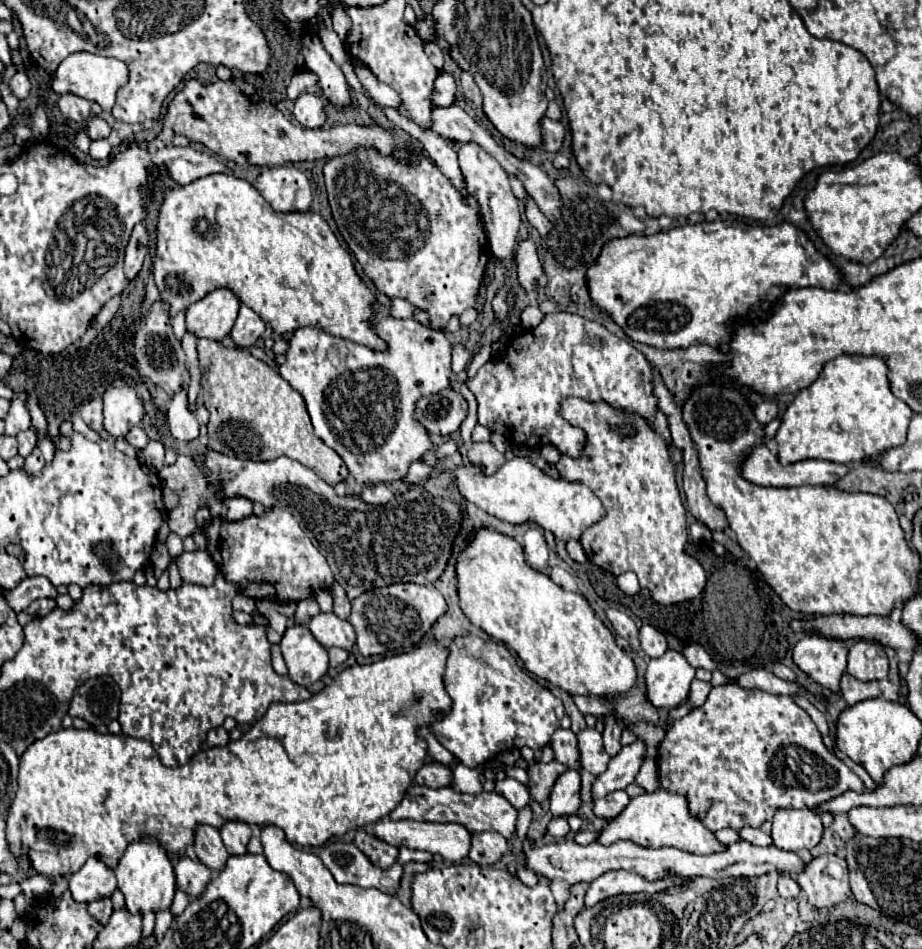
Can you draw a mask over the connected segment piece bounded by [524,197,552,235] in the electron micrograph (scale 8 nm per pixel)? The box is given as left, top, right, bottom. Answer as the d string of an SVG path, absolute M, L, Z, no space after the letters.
M526 197L524 199L524 205L526 205L526 219L528 219L528 223L532 227L536 227L542 235L546 235L552 229L550 221L546 219L546 215L538 209L538 205L532 201L532 197Z

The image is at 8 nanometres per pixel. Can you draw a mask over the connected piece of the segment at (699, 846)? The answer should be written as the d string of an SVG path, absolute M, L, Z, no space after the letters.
M656 789L652 793L642 793L638 797L632 797L626 809L614 817L614 821L608 821L598 835L598 843L612 845L620 839L632 841L642 847L678 847L688 853L696 855L708 855L722 851L724 845L714 837L710 829L706 829L696 817L688 813L688 801L682 795L668 793L664 789Z

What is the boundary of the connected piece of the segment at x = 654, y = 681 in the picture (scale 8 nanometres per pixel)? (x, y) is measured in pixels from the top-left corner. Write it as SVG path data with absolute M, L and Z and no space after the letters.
M668 649L662 657L650 659L646 667L646 699L656 709L678 707L688 699L694 667L678 651Z

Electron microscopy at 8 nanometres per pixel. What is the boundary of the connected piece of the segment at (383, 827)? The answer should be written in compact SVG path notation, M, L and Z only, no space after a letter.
M384 819L384 821L378 821L370 827L370 831L384 839L386 843L394 845L394 847L410 847L410 849L420 849L420 851L428 851L428 853L440 853L444 857L444 861L448 863L454 863L454 865L460 865L464 857L468 857L468 851L470 851L470 831L464 827L464 825L458 825L458 823L422 823L422 821L410 821L410 819L404 819L404 821L392 821L392 819Z

